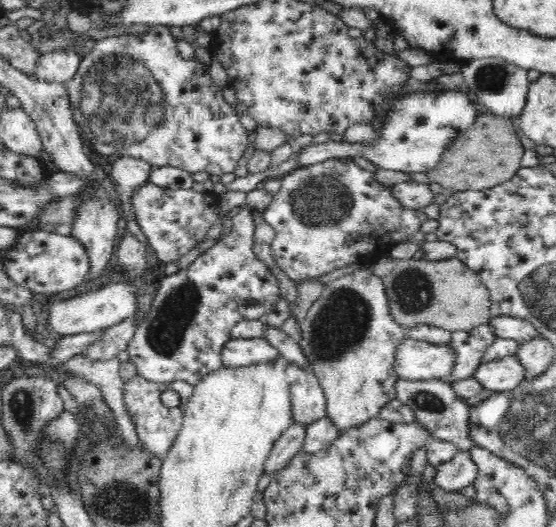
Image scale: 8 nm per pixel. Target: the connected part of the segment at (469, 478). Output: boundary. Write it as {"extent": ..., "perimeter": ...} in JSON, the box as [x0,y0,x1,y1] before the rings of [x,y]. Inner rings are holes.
{"extent":[433,451,478,492],"perimeter":[[[460,451],[452,461],[435,468],[437,474],[433,485],[445,492],[460,492],[465,487],[474,486],[475,479],[478,479],[478,467],[473,462],[470,451]]]}

